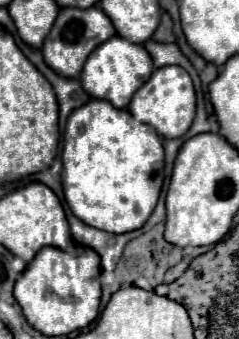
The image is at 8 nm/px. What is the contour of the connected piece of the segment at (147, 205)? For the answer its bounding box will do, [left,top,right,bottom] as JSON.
[62,99,164,233]

